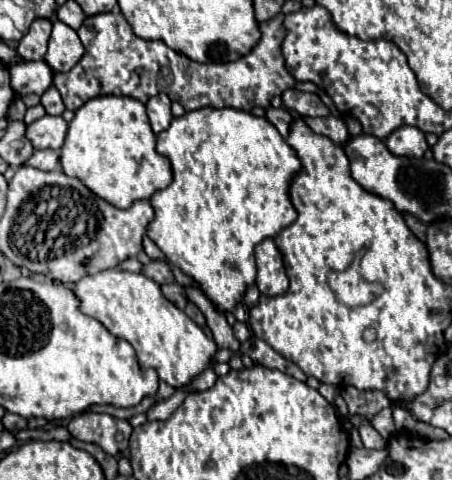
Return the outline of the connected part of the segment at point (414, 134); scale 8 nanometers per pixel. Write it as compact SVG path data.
M399 127L391 137L385 139L385 145L391 153L401 157L423 157L423 153L429 149L425 141L425 133L417 127Z

